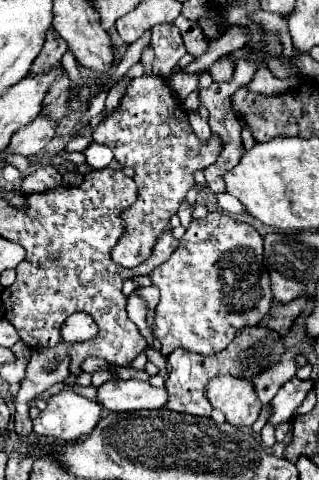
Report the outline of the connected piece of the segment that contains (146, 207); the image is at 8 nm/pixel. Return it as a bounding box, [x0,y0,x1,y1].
[93,76,223,265]

